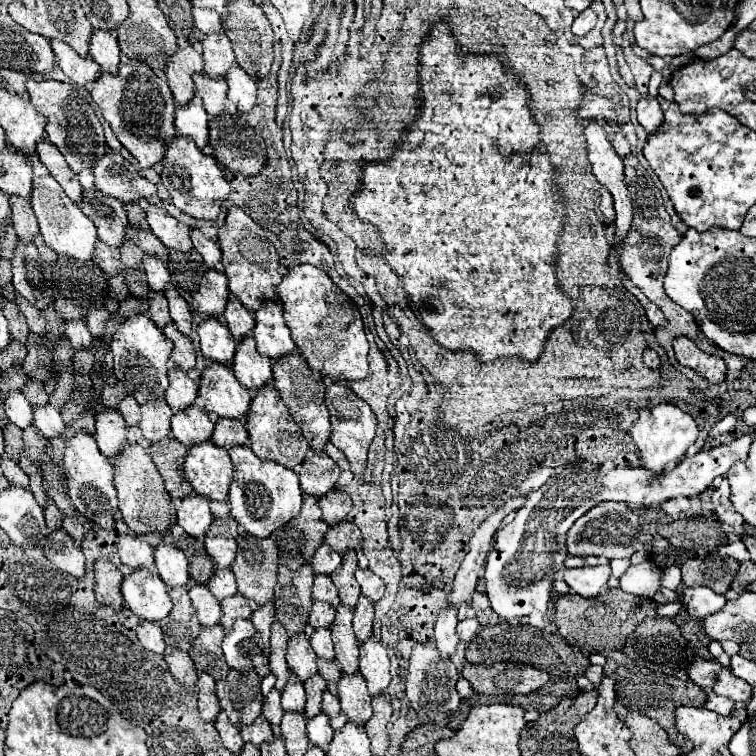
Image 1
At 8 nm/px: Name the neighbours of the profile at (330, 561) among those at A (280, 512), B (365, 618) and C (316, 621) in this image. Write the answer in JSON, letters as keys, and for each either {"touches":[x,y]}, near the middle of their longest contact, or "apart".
{"A":"apart","B":"apart","C":"apart"}

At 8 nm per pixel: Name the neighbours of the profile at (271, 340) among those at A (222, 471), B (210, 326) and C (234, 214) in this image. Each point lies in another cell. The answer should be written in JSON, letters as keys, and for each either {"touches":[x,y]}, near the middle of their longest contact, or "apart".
{"A":"apart","B":"apart","C":{"touches":[263,303]}}

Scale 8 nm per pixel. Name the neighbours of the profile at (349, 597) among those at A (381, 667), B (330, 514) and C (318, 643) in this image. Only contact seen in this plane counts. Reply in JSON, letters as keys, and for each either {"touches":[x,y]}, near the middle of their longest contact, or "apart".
{"A":"apart","B":"apart","C":"apart"}

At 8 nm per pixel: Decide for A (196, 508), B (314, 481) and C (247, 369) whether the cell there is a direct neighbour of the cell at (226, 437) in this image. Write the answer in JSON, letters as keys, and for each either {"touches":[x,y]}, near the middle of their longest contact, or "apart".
{"A":"apart","B":"apart","C":"apart"}

